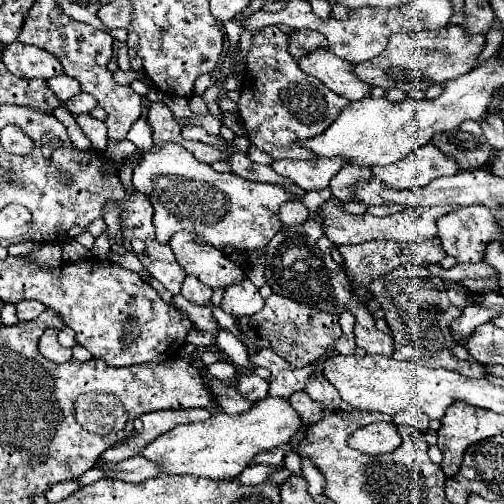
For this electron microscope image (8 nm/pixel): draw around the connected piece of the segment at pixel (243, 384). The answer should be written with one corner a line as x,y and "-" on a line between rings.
246,371
236,381
232,381
232,385
248,401
260,401
264,399
264,395
268,395
268,383
260,379
254,371

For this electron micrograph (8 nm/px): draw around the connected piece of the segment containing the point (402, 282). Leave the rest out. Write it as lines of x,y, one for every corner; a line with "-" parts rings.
398,267
390,271
388,275
382,275
372,283
370,287
374,299
384,309
384,319
392,331
394,337
394,359
408,359
408,361
420,361
426,367
432,369
452,369
466,377
484,377
484,367
480,363
468,363
460,361
450,353
450,341
454,341
450,325
454,319
462,315
458,307
454,307
448,301
448,291
444,287
444,281
430,275
424,267

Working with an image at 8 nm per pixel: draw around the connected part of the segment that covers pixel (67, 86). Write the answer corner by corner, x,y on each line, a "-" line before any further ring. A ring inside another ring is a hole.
68,75
52,77
52,79
48,79
46,83
48,83
48,89
50,89
62,103
66,103
72,95
78,95
78,93
80,93
80,85
76,83
76,79
68,79

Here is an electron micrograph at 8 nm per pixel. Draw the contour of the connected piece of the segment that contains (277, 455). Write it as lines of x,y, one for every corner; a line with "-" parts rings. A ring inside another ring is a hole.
276,449
276,451
266,451
266,453
256,455
254,463
262,463
262,465
282,465
284,463
284,457
286,457
286,451
284,449

